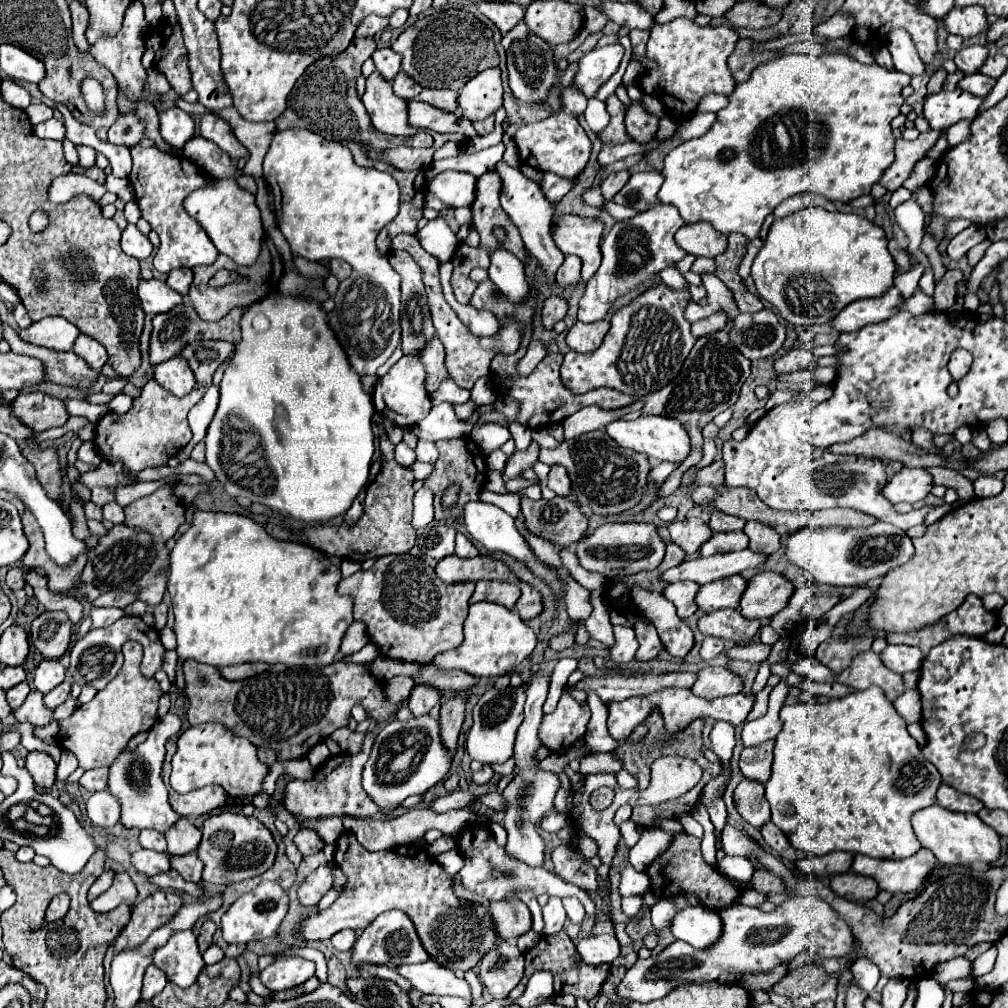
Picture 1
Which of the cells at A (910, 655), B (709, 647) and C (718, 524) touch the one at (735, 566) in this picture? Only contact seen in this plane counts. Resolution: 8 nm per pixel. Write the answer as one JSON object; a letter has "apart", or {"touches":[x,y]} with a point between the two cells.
{"A":"apart","B":"apart","C":"apart"}

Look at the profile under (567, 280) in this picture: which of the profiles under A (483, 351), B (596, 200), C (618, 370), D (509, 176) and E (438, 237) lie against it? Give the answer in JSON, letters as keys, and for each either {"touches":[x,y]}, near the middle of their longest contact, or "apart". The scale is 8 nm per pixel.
{"A":"apart","B":"apart","C":"apart","D":{"touches":[559,267]},"E":"apart"}

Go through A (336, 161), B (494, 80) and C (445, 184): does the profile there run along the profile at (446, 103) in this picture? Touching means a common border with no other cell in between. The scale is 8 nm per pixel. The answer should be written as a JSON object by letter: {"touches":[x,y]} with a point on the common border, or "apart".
{"A":"apart","B":{"touches":[457,101]},"C":"apart"}

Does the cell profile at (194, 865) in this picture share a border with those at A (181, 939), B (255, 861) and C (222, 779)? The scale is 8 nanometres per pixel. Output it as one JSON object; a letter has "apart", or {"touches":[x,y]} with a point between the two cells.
{"A":"apart","B":{"touches":[202,864]},"C":"apart"}

